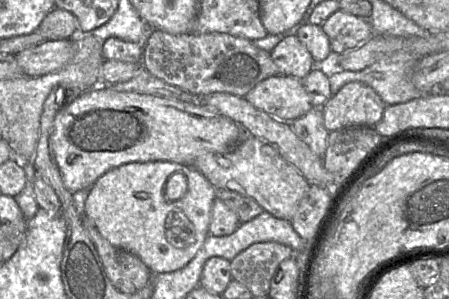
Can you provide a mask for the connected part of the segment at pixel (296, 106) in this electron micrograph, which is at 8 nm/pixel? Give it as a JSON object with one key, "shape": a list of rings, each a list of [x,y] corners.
{"shape":[[[288,75],[264,79],[244,98],[278,120],[296,120],[313,108],[302,80]]]}

